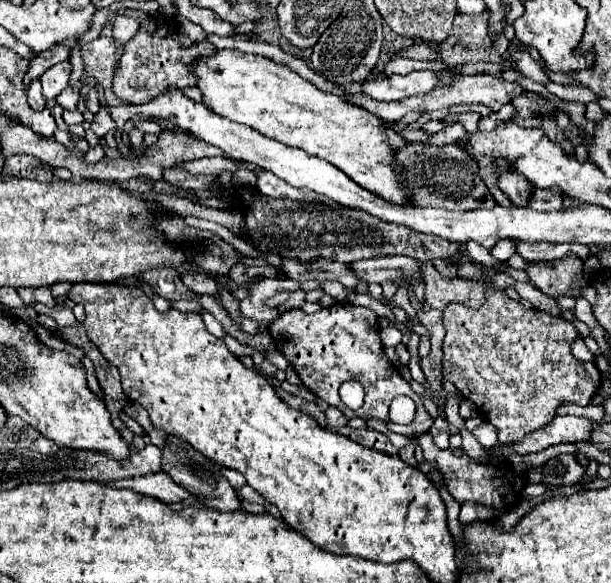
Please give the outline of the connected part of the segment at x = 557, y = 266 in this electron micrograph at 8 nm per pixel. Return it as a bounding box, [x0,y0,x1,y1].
[528,260,584,298]

